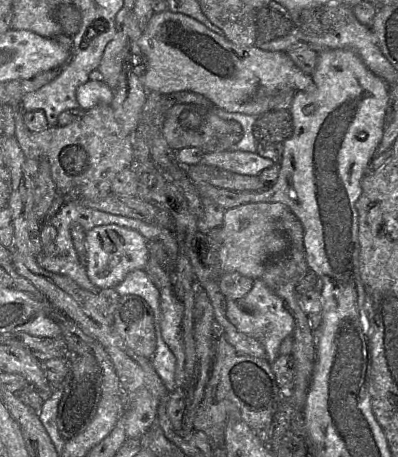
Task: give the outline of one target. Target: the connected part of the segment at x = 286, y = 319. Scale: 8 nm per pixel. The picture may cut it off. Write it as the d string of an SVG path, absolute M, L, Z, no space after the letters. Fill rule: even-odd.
M261 279L254 280L252 289L245 297L237 301L226 300L226 317L239 332L262 344L270 364L280 355L281 342L294 331L294 318L285 307L283 300L274 294Z

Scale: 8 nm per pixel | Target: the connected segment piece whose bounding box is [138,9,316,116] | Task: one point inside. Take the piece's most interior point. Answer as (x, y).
(181, 54)

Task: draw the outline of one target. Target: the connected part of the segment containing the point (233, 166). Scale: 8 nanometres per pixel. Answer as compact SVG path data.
M222 151L205 154L200 163L241 175L258 176L275 163L259 154L241 151Z

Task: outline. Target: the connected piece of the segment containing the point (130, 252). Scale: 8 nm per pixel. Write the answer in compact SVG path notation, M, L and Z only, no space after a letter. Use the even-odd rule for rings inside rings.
M114 224L92 228L85 233L86 274L98 288L114 288L134 270L144 270L149 260L147 241L138 232Z

